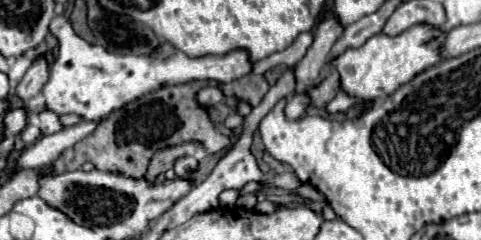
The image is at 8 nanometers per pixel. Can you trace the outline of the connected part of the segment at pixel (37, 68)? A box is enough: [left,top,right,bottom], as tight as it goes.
[16,55,48,101]

